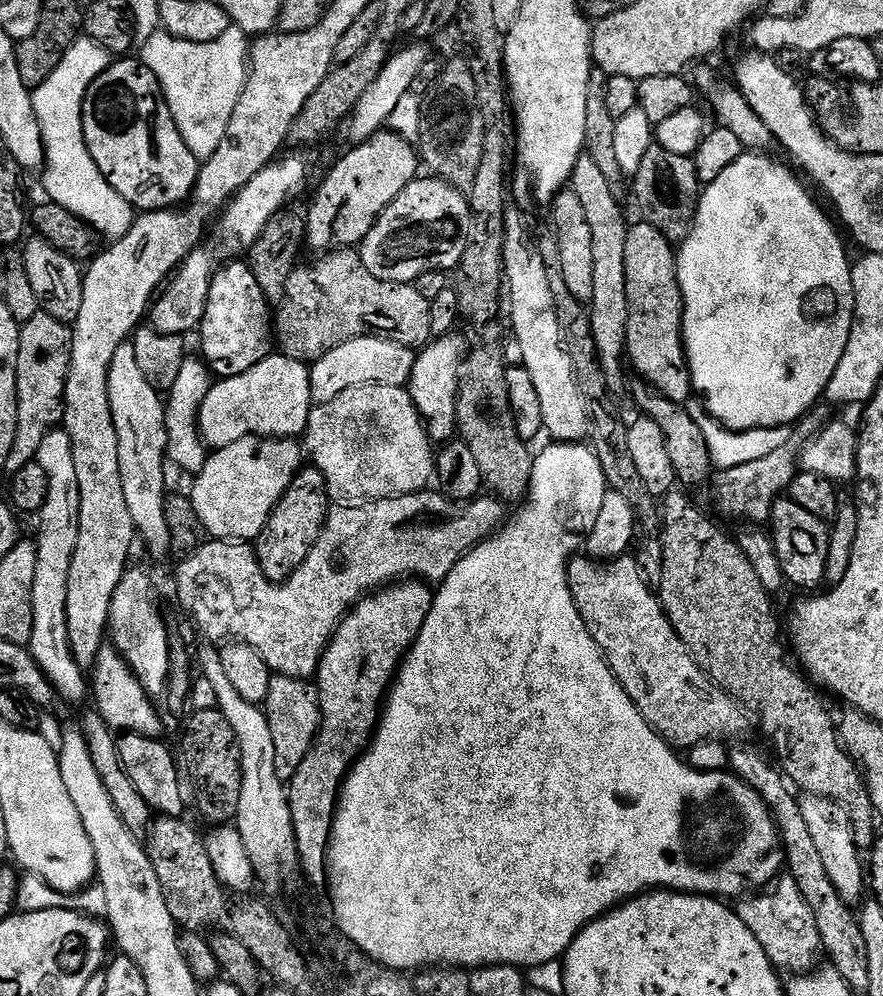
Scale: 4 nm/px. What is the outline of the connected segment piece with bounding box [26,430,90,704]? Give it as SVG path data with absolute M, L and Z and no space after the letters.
M53 430L42 438L35 463L42 466L48 479L46 502L40 507L40 529L34 533L38 550L38 571L34 574L34 634L26 645L34 662L46 674L57 697L68 704L80 704L90 696L90 680L85 669L70 650L70 632L66 630L66 582L70 582L70 562L74 558L74 546L78 546L78 506L82 496L78 494L78 473L74 471L74 450L70 434Z

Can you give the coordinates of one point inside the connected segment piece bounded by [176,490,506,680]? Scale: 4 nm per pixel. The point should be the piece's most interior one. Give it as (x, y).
(363, 548)

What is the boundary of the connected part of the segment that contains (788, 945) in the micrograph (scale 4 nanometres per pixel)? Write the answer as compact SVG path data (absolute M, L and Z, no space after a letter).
M781 875L759 894L741 899L739 904L738 911L742 922L746 922L746 930L750 930L750 934L754 934L754 938L758 938L758 946L762 946L762 950L766 950L766 958L770 958L770 962L777 970L783 970L785 973L787 973L786 971L792 972L788 974L804 974L815 965L812 963L816 959L821 959L820 935L818 926L814 926L814 914L810 914L810 906L806 902L806 898L802 898L802 890L798 890L798 882L794 882L792 876Z

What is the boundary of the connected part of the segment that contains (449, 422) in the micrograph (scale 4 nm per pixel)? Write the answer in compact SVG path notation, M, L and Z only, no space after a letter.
M449 334L436 339L417 355L412 377L406 385L414 406L420 411L428 438L433 442L447 442L457 435L456 395L460 389L460 370L466 359L464 340L457 334Z

